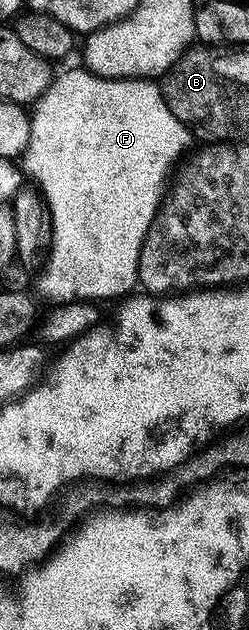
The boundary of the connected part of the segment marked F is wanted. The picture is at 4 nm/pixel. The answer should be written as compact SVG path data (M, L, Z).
M86 68L78 69L56 73L47 91L34 103L29 114L29 144L21 156L22 169L29 178L31 173L49 215L51 259L39 278L39 286L59 304L99 298L122 299L134 291L131 289L136 289L141 244L165 197L169 179L176 169L175 161L193 142L191 133L173 116L162 89L154 81L98 78Z

